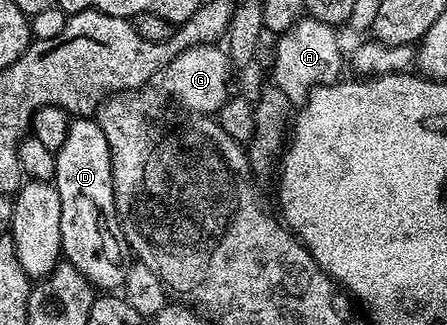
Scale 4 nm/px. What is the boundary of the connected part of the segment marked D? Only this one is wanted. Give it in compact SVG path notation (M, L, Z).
M76 116L68 123L68 135L56 155L54 185L62 200L62 244L67 265L78 268L97 291L112 292L123 287L125 247L115 229L108 227L104 213L113 209L110 145L99 123L88 116Z

